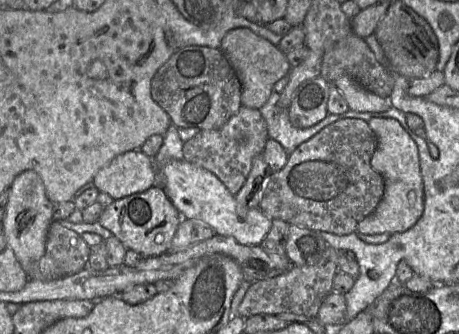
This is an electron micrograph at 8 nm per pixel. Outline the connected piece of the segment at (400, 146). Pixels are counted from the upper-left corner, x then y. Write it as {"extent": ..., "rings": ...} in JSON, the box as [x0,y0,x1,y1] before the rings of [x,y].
{"extent":[357,117,424,235],"rings":[[[374,117],[367,123],[378,141],[370,164],[383,177],[385,190],[376,209],[358,224],[357,232],[365,235],[392,235],[407,231],[419,220],[424,210],[423,180],[417,145],[396,119]]]}

